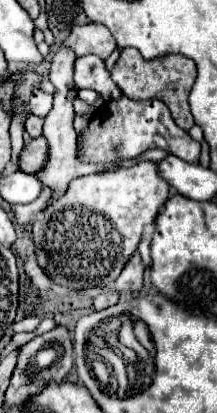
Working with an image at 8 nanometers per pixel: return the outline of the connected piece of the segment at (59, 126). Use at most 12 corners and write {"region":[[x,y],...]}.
{"region":[[61,48],[51,62],[53,108],[43,134],[49,160],[37,178],[53,200],[73,178],[101,170],[75,158],[75,54]]}

